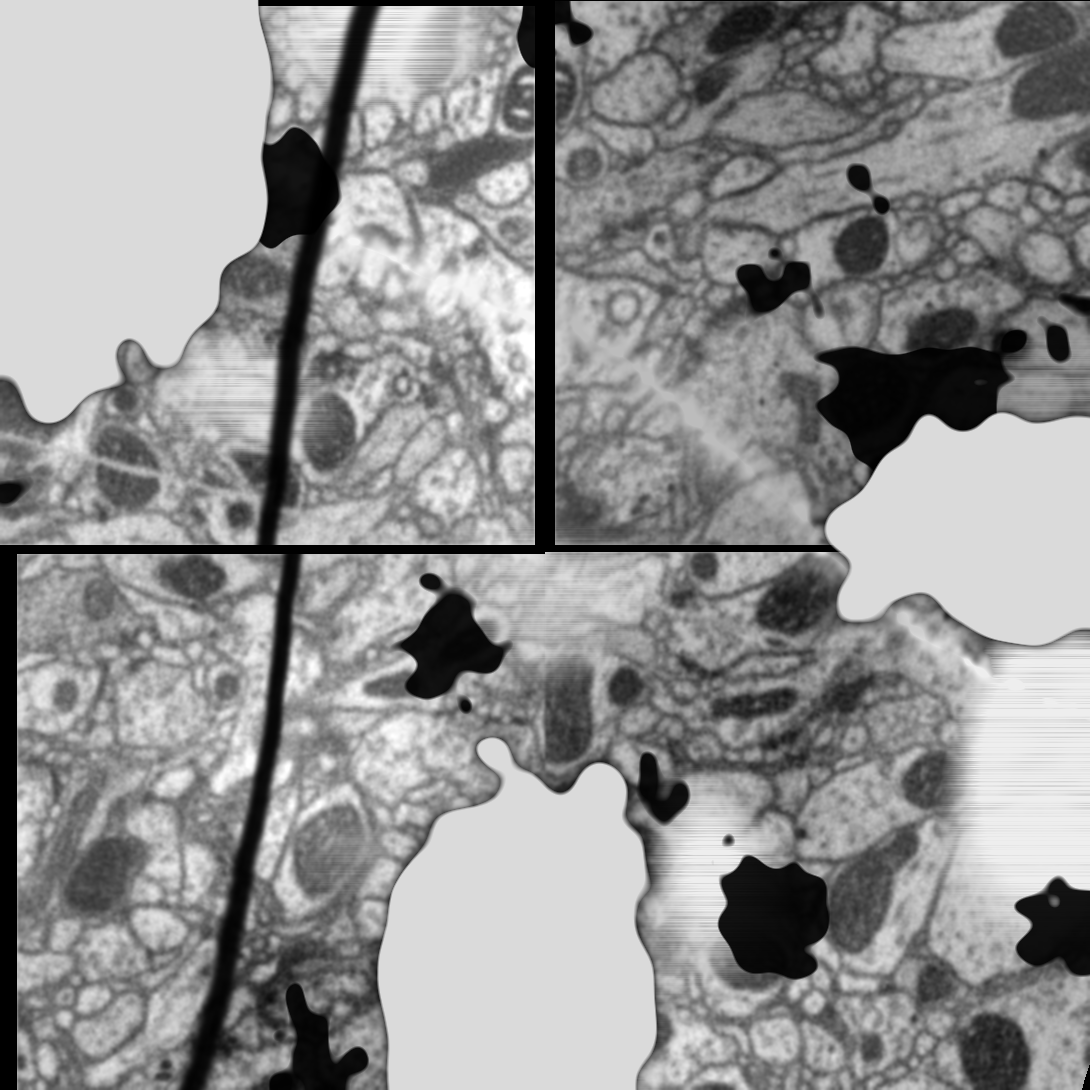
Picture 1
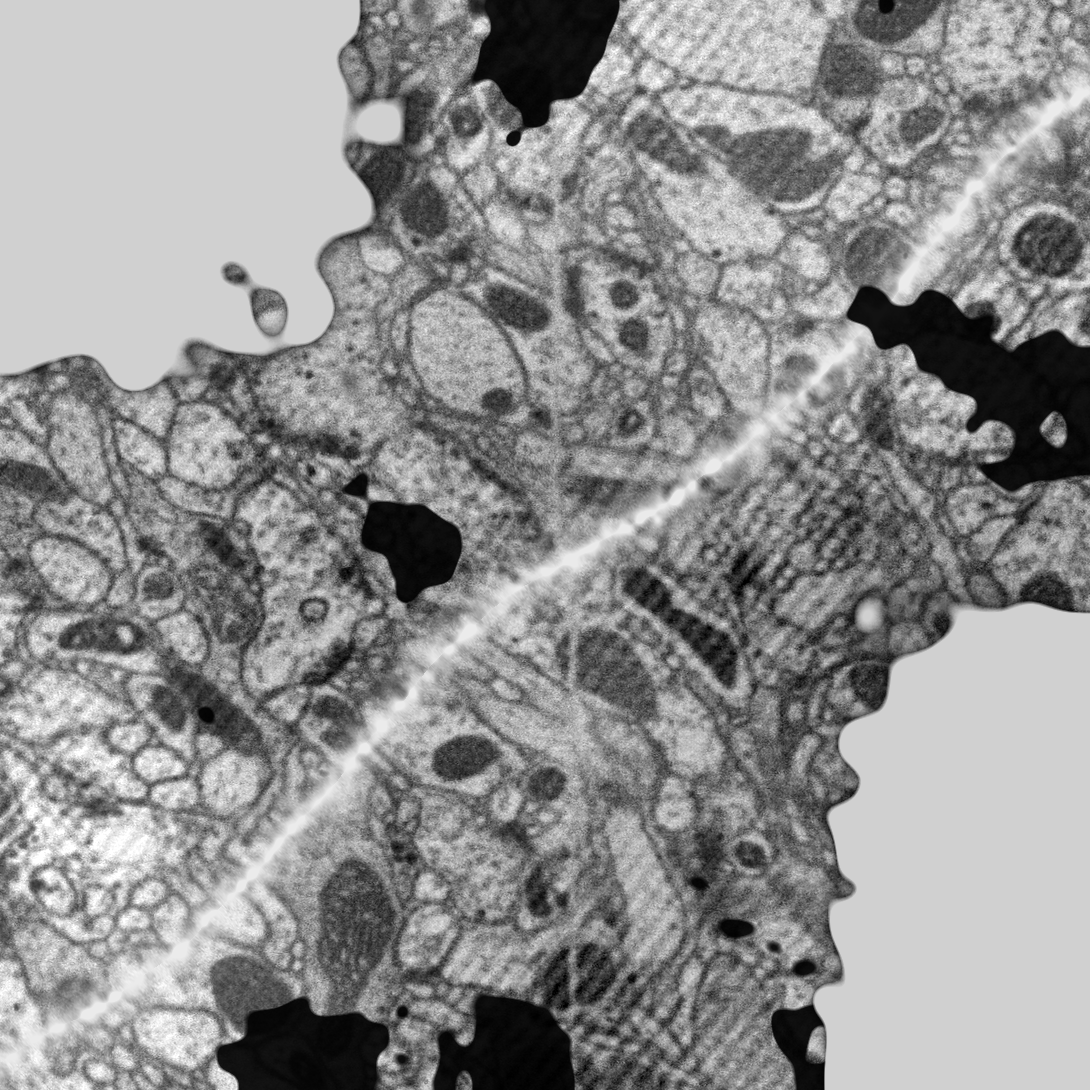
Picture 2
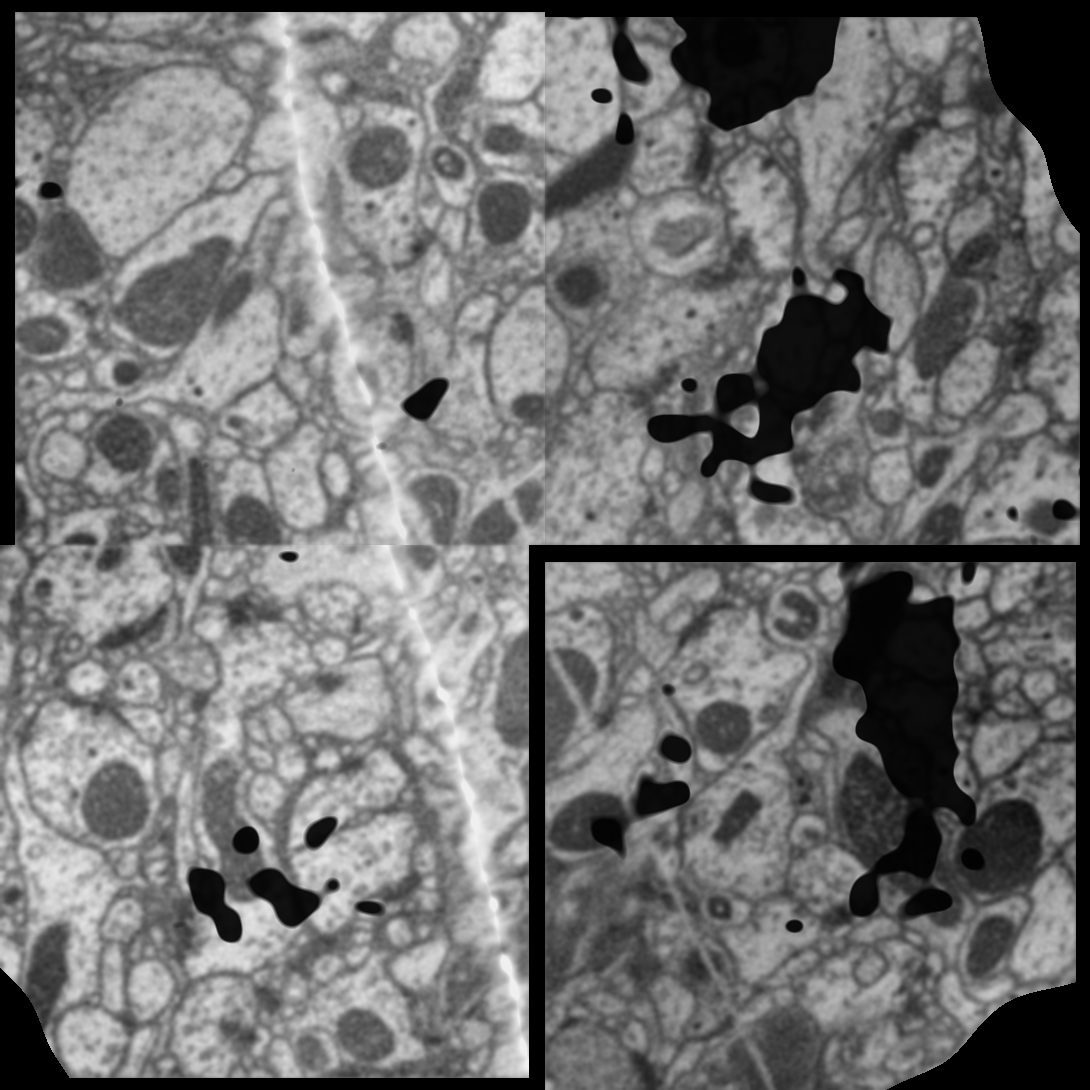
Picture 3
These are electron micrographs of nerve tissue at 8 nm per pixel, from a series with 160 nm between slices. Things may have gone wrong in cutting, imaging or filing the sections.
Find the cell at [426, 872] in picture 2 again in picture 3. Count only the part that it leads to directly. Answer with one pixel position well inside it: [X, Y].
[809, 829]

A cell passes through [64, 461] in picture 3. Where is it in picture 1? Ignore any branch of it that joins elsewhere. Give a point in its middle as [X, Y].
[775, 1041]

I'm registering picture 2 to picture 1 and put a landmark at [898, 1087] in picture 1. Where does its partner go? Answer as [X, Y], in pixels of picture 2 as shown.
[961, 84]

